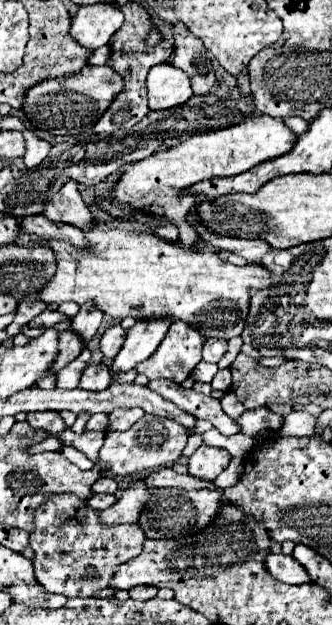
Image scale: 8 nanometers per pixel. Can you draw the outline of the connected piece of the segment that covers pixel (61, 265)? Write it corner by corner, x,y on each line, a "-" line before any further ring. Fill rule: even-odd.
86,230
86,240
90,242
88,248
76,248
66,240
54,240
54,238
38,238
34,234
20,232
16,244
20,246
48,246
56,254
56,274
38,292
38,300
46,304
62,304
62,302
76,302
86,304
92,302
110,316
132,316
136,320
152,320
152,318
172,318
172,320
184,320
190,326
196,326
198,332
212,336
212,338
224,338
230,340
234,336
242,334
244,320
248,316
248,304
250,304
250,288
262,290
270,286
270,274
266,268
258,264
248,266
234,266
230,262
220,260
220,252
212,246
198,244
198,248
186,248
184,244
170,244
158,236
150,234
134,234
124,230
106,230
106,232
94,232

